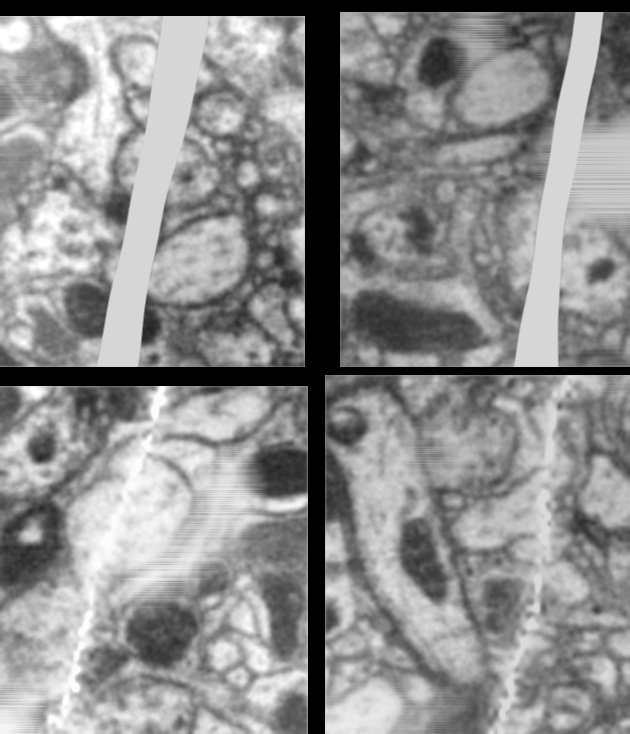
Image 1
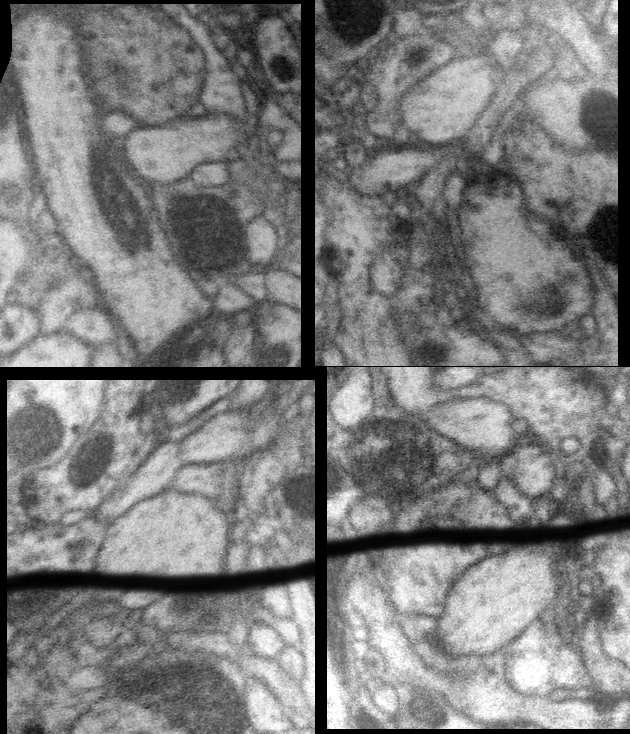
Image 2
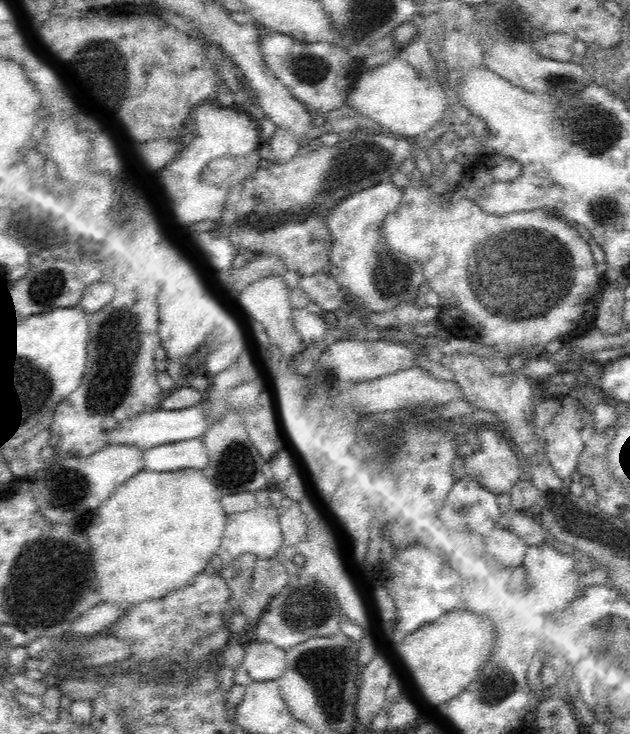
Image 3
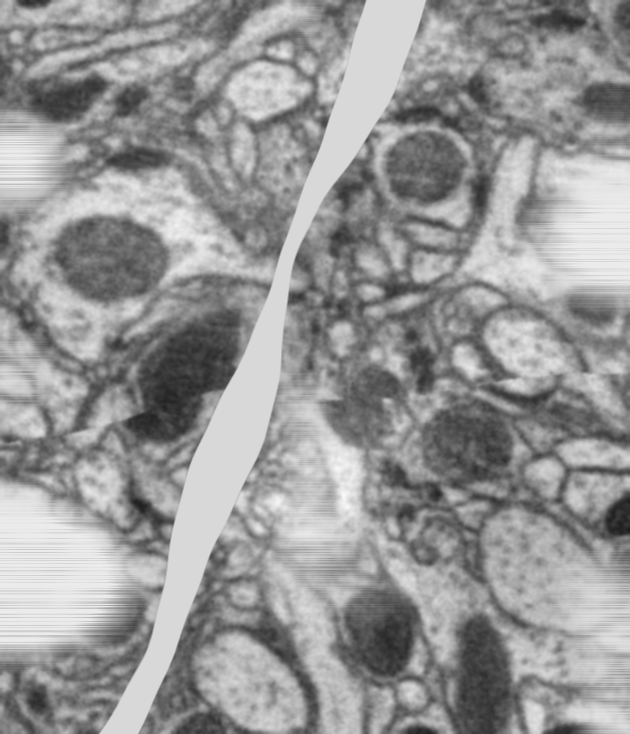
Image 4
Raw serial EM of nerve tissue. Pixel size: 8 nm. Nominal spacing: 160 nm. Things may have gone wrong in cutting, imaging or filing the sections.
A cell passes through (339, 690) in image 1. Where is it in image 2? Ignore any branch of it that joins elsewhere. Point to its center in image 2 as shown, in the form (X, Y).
(63, 300)

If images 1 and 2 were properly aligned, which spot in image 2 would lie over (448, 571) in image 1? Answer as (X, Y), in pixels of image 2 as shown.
(142, 199)

